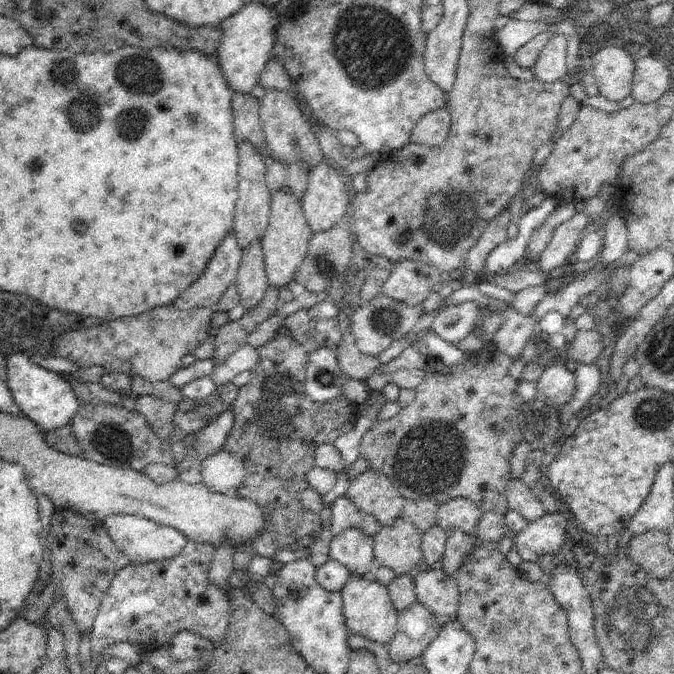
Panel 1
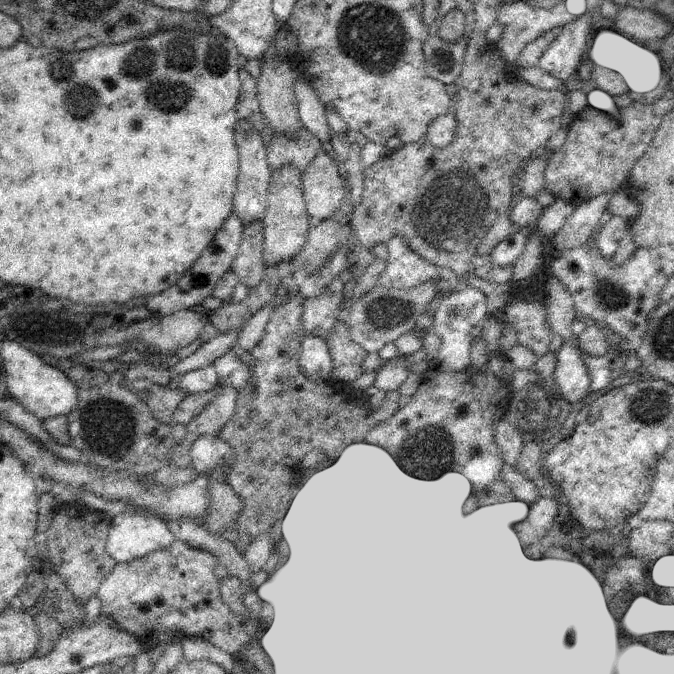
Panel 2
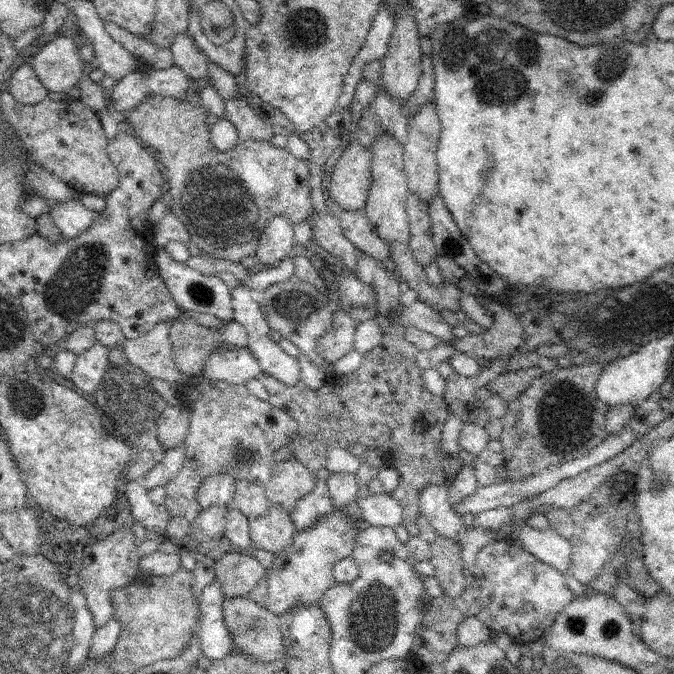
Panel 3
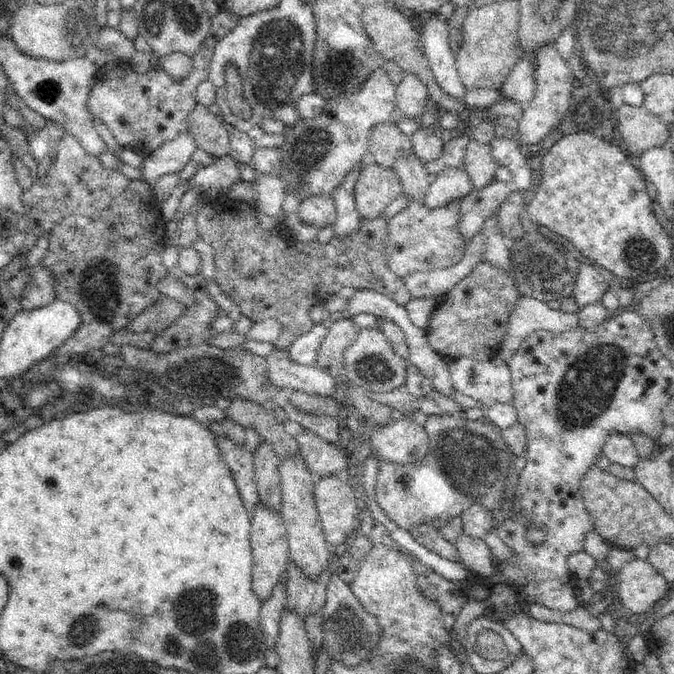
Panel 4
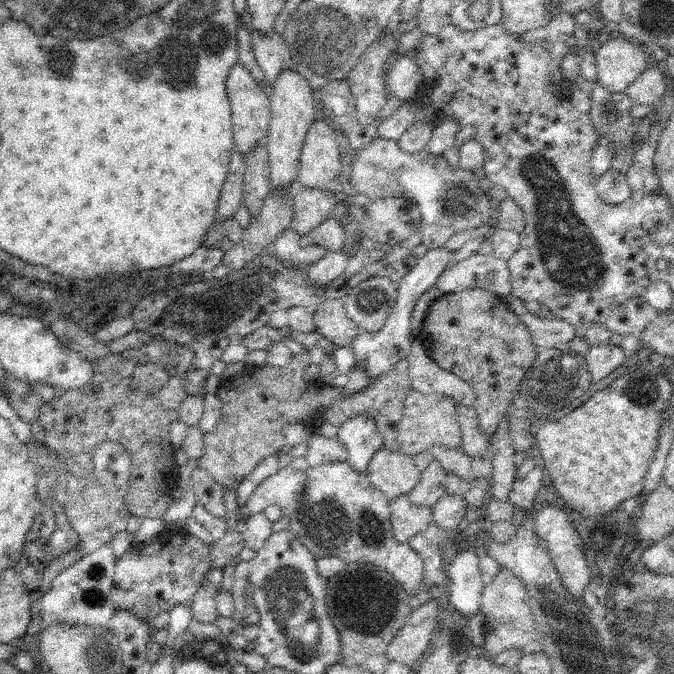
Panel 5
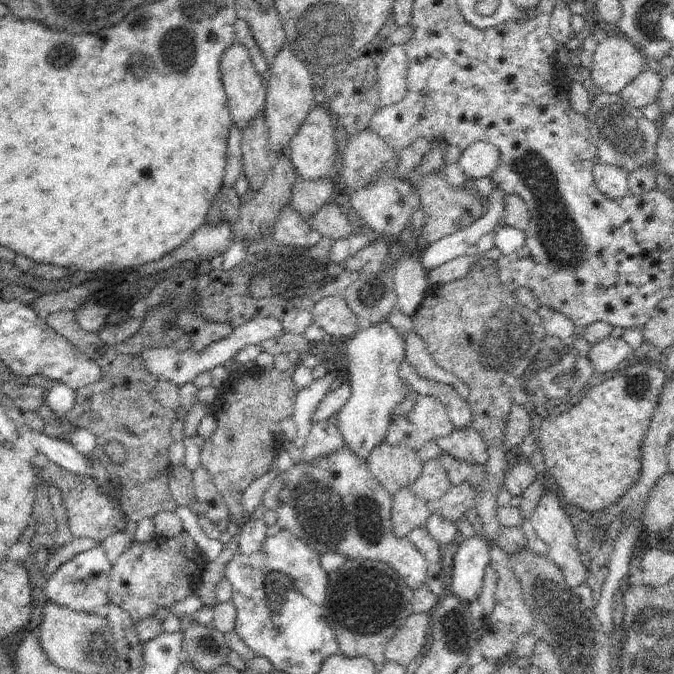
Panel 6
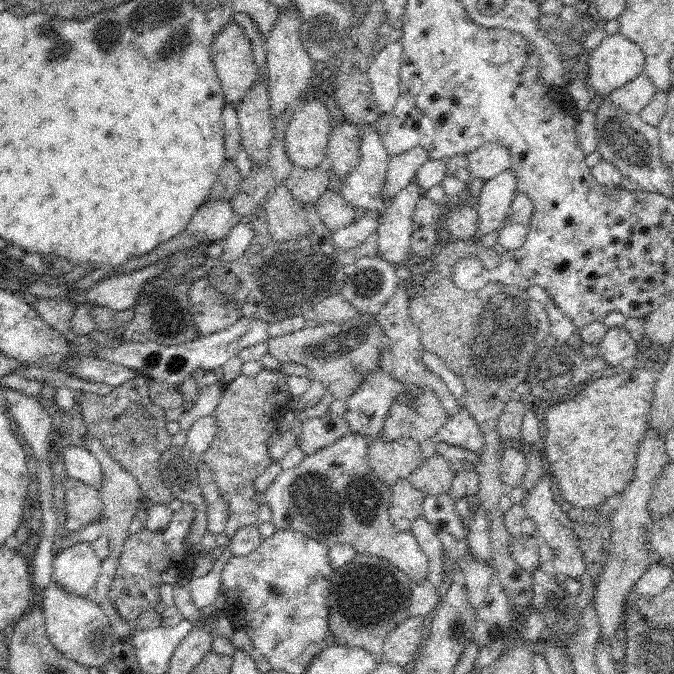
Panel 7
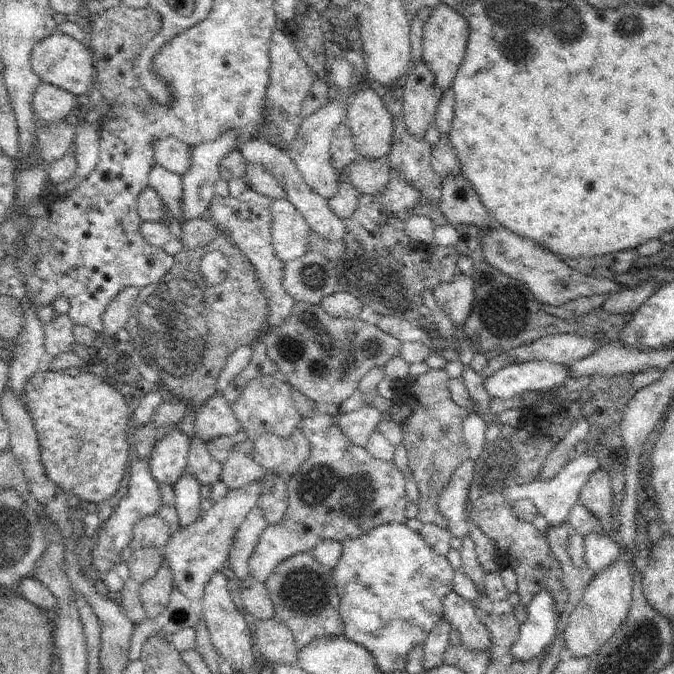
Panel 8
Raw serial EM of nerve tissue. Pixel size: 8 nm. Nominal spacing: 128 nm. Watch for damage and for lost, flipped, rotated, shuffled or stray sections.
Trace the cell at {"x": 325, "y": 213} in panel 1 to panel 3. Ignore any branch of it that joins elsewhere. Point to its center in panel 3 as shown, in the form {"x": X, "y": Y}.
{"x": 348, "y": 187}

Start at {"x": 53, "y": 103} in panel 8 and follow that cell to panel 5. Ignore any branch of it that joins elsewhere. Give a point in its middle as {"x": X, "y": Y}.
{"x": 651, "y": 85}

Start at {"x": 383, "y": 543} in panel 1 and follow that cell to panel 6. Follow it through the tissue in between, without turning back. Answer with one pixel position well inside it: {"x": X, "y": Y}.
{"x": 408, "y": 512}

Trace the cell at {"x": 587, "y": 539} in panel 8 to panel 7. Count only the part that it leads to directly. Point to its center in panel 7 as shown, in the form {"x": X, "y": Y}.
{"x": 77, "y": 570}

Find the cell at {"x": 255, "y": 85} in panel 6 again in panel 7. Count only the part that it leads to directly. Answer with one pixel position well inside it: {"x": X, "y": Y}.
{"x": 232, "y": 53}

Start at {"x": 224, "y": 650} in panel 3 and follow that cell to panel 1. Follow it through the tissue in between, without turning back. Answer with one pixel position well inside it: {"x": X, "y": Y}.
{"x": 449, "y": 659}

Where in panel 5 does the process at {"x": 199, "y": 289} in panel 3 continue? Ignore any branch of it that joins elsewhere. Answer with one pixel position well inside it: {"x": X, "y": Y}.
{"x": 488, "y": 272}

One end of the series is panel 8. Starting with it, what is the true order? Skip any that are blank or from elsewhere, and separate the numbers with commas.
8, 7, 6, 5, 4, 3, 2, 1

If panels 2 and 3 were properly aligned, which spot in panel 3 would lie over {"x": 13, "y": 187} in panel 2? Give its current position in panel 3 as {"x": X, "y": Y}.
{"x": 660, "y": 187}

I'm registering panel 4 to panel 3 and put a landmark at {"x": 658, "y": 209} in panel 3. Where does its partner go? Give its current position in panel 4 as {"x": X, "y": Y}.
{"x": 26, "y": 491}

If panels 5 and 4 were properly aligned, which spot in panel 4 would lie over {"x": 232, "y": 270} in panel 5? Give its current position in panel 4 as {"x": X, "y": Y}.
{"x": 237, "y": 412}

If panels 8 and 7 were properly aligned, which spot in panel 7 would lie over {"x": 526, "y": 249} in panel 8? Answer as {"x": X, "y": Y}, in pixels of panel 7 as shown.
{"x": 147, "y": 249}

